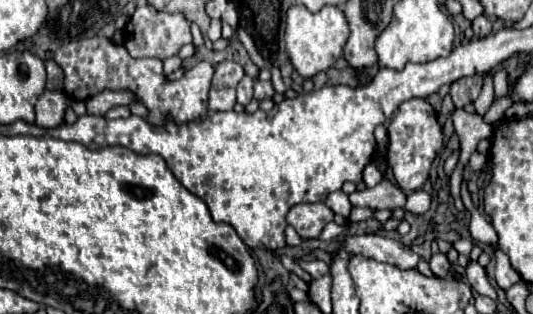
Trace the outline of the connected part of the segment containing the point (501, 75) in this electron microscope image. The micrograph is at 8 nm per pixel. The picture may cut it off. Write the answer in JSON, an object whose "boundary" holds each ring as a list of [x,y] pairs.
{"boundary":[[[497,69],[493,79],[495,79],[495,97],[503,97],[507,93],[507,69]]]}

